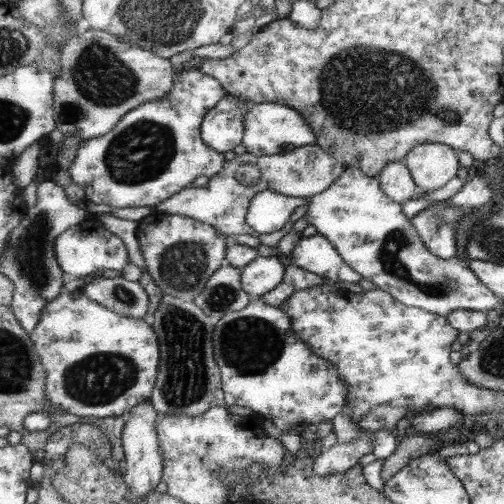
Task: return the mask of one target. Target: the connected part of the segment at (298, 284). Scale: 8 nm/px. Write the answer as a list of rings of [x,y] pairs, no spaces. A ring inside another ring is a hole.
[[[290,264],[286,269],[286,275],[283,282],[268,292],[261,298],[267,301],[267,304],[275,305],[277,308],[283,306],[295,294],[303,290],[309,290],[313,286],[325,285],[325,277],[315,272],[309,272],[305,268],[299,268],[295,264]]]

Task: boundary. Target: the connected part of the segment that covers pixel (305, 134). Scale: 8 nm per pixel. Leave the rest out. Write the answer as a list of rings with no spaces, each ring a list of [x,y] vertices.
[[[252,103],[245,116],[246,135],[242,142],[249,151],[257,156],[274,155],[285,152],[290,148],[317,144],[318,137],[306,117],[298,111],[275,103]]]

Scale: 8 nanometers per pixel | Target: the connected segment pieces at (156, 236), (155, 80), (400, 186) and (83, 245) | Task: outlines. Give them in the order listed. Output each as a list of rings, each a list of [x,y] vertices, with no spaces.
[[[153,210],[139,221],[139,246],[152,280],[163,293],[194,300],[205,290],[208,280],[226,264],[229,238],[214,226],[200,220]]]
[[[93,28],[73,35],[67,41],[67,46],[62,48],[61,60],[62,70],[54,85],[54,109],[57,113],[58,130],[65,136],[81,136],[82,140],[109,134],[134,108],[169,95],[178,77],[171,60],[139,45],[122,41],[110,32]]]
[[[405,161],[389,163],[378,179],[383,191],[395,202],[403,204],[421,195],[421,188],[415,182],[411,169],[407,167]]]
[[[93,214],[84,223],[59,235],[55,242],[55,252],[61,268],[67,274],[78,277],[95,274],[97,270],[102,272],[105,270],[117,270],[117,272],[121,272],[130,262],[130,252],[126,241],[111,232],[110,229],[107,229],[100,220],[95,219]]]

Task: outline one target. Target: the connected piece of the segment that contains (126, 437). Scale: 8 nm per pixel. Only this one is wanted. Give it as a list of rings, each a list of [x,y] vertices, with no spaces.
[[[142,402],[131,414],[128,414],[126,428],[122,435],[122,449],[125,451],[125,461],[122,464],[122,473],[125,476],[127,486],[131,488],[130,498],[145,498],[151,490],[157,490],[164,478],[166,458],[161,451],[161,442],[158,438],[158,430],[155,428],[155,418],[158,410],[150,402]]]

